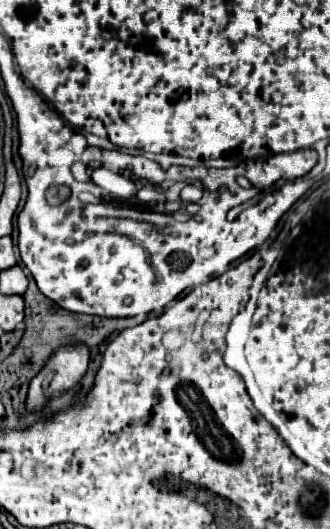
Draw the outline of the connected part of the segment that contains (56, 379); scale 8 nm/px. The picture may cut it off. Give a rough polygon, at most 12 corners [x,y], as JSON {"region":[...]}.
{"region":[[85,344],[57,348],[31,380],[27,408],[73,388],[89,364]]}

